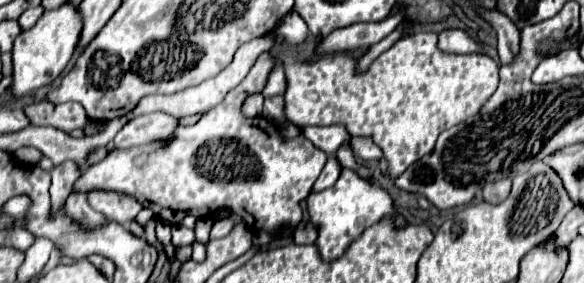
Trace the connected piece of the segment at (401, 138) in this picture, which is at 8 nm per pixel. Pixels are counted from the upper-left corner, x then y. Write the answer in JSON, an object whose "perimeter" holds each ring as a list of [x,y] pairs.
{"perimeter":[[[412,34],[412,36],[406,36],[406,38],[400,38],[398,42],[394,42],[392,48],[388,48],[386,52],[382,52],[370,66],[366,72],[356,72],[354,68],[354,56],[350,54],[324,54],[320,56],[318,60],[314,62],[308,62],[308,60],[302,60],[296,52],[280,52],[278,58],[282,60],[284,64],[284,72],[286,72],[286,92],[284,92],[284,100],[286,100],[286,116],[292,124],[296,126],[330,126],[330,124],[344,124],[348,128],[348,132],[352,136],[370,136],[374,140],[376,146],[380,146],[380,150],[384,152],[384,158],[388,160],[388,174],[392,179],[397,178],[400,174],[410,166],[414,164],[416,160],[420,160],[422,156],[426,156],[434,144],[436,144],[436,138],[440,132],[464,122],[466,118],[470,116],[476,116],[478,110],[482,108],[482,104],[496,92],[499,83],[499,65],[494,62],[490,56],[486,54],[468,54],[468,56],[460,56],[460,54],[448,54],[448,52],[442,52],[438,48],[438,36],[436,34]]]}

